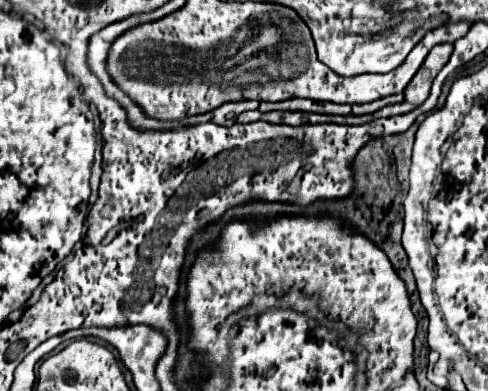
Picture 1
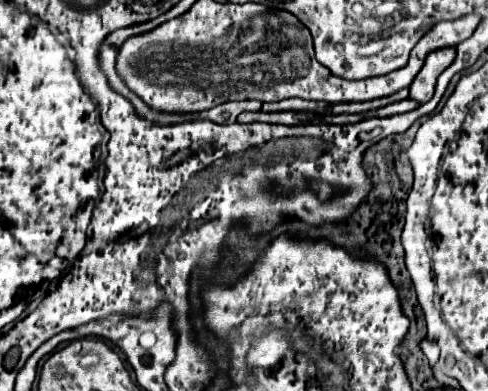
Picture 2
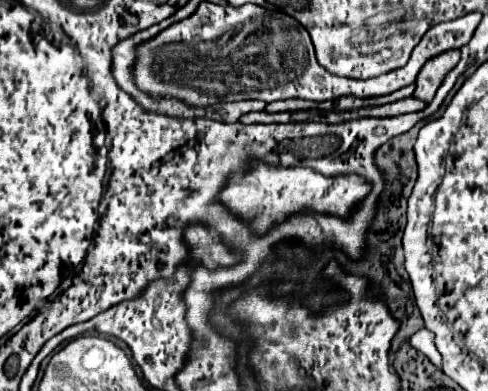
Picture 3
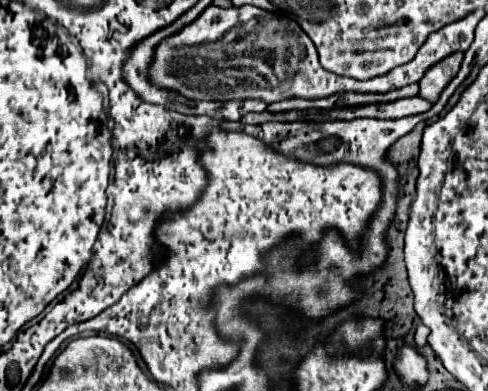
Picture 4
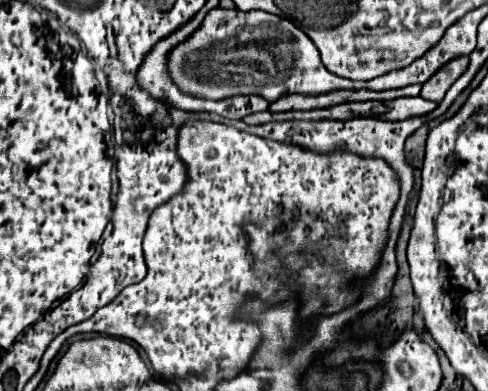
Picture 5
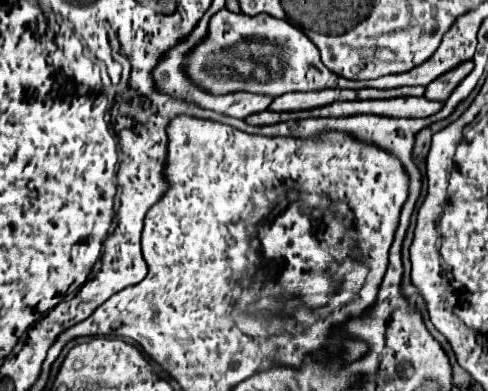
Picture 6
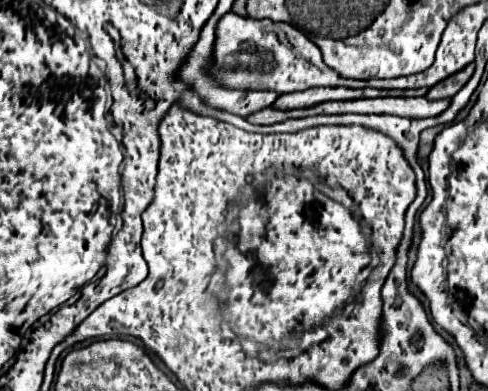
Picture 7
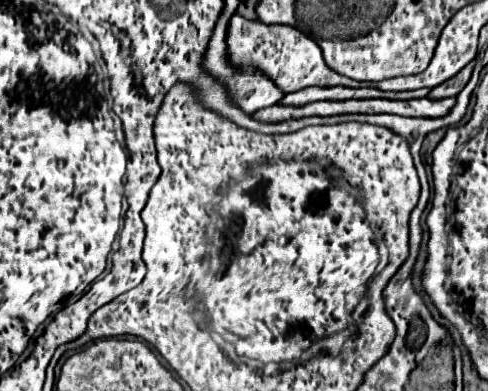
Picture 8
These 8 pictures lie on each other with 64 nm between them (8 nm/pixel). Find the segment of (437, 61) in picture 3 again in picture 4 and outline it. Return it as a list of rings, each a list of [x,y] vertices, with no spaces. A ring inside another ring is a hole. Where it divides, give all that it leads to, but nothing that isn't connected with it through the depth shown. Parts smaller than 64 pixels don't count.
[[[456,52],[456,56],[448,56],[448,60],[440,60],[440,64],[434,64],[432,68],[428,68],[428,72],[424,74],[424,80],[420,80],[420,92],[418,96],[428,100],[428,102],[436,102],[440,92],[444,90],[444,86],[448,84],[448,80],[452,80],[452,76],[456,76],[460,64],[462,64],[464,54]]]

